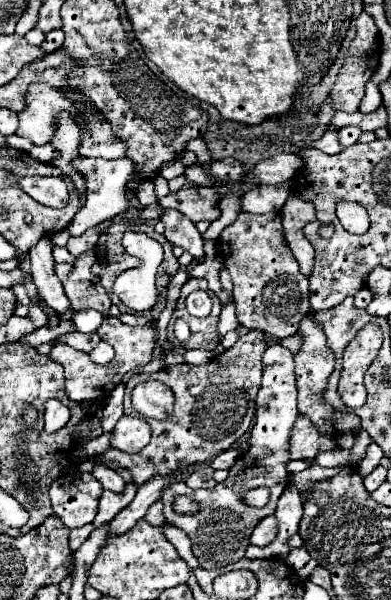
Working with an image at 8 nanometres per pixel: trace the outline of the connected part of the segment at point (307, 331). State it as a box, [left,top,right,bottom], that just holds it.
[294,313,362,435]

